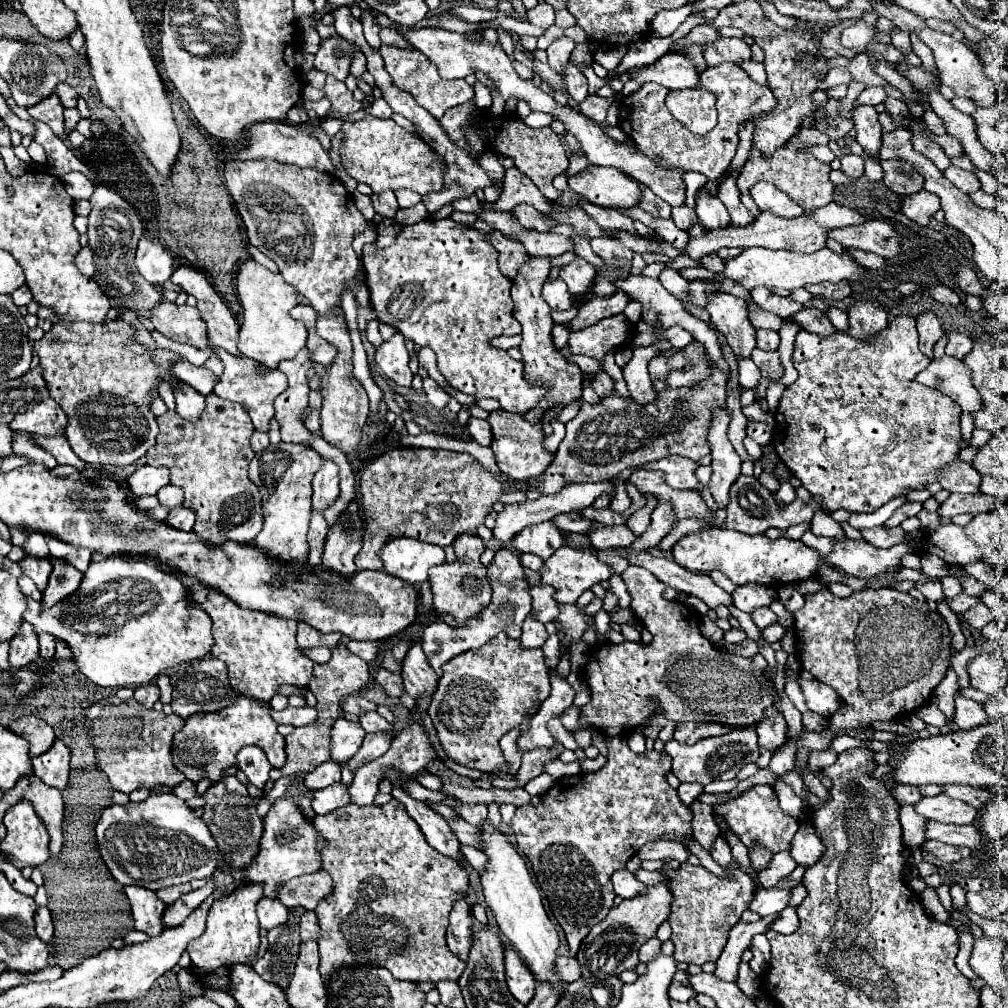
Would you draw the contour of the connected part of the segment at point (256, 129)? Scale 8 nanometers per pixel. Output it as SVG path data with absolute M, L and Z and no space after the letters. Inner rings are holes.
M267 121L267 123L257 123L249 129L249 145L239 151L237 159L265 159L265 157L277 159L281 163L295 163L299 167L313 167L313 169L325 171L325 173L335 171L327 151L321 147L317 137L313 133L307 133L307 131L287 125L287 123L269 123Z

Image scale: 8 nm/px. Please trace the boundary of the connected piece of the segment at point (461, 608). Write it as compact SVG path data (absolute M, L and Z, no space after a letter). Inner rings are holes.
M463 533L459 535L459 539L453 541L453 551L455 551L455 561L451 563L445 561L429 569L429 583L431 583L435 611L453 615L461 625L465 623L465 619L469 619L469 615L477 615L481 607L489 605L489 581L485 579L487 567L479 561L481 553L485 551L485 543L473 533Z

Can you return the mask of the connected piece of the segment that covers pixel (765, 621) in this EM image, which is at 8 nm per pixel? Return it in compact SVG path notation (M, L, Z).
M769 607L755 609L755 611L751 613L751 617L753 617L753 621L755 621L755 625L757 625L759 629L765 629L765 627L769 627L769 625L773 625L773 623L777 621L777 615L775 615Z

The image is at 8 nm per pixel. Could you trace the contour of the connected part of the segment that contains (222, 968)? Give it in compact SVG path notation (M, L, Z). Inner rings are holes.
M241 887L233 895L213 903L207 915L207 929L201 939L189 943L187 953L191 957L195 977L209 989L229 991L229 975L233 965L251 965L259 951L259 921L255 915L255 905L263 897L263 887Z

